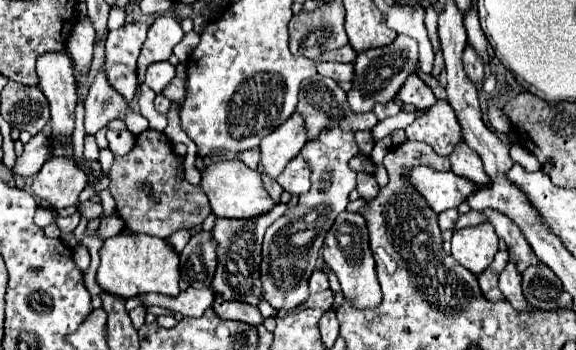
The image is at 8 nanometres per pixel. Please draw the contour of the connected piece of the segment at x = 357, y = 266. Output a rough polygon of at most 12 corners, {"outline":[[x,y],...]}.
{"outline":[[341,212],[323,260],[353,308],[377,308],[381,288],[363,216]]}

